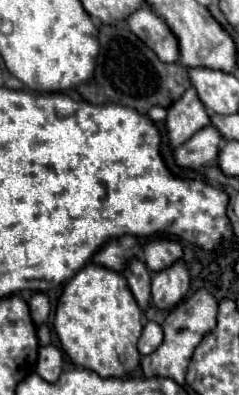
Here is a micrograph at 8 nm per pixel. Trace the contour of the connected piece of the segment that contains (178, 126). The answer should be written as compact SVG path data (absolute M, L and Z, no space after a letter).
M190 87L180 101L176 101L168 109L166 125L168 125L168 137L172 147L180 147L186 143L196 131L206 127L210 123L210 117L206 113L204 103L200 101L194 87Z

